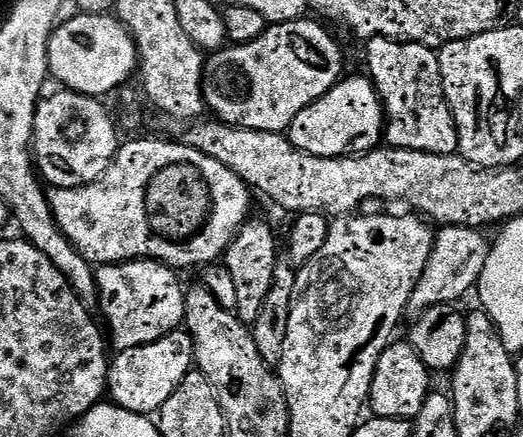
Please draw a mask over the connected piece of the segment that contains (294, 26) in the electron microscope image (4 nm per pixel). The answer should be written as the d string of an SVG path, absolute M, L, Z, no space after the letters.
M296 16L291 22L277 22L268 25L267 30L261 36L257 36L257 40L252 42L240 42L238 44L228 44L222 50L214 51L206 59L203 68L203 104L208 111L211 110L216 119L227 123L229 126L240 126L241 128L249 128L250 130L260 130L261 132L273 132L274 134L282 134L293 124L293 120L297 116L297 112L301 112L305 108L309 108L309 104L313 104L321 96L325 96L339 81L344 77L343 71L343 50L339 47L339 42L326 30L328 27L322 21L314 20L310 22L307 16Z

